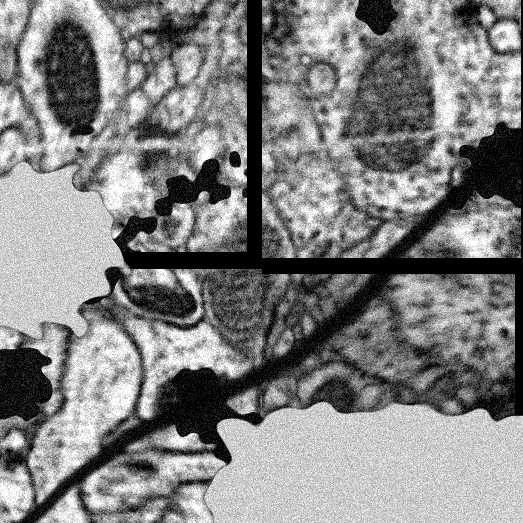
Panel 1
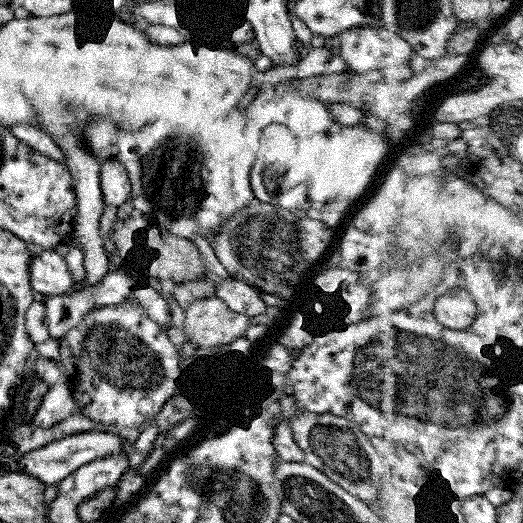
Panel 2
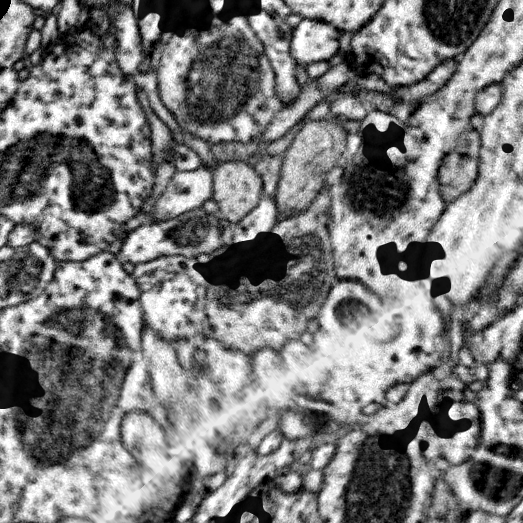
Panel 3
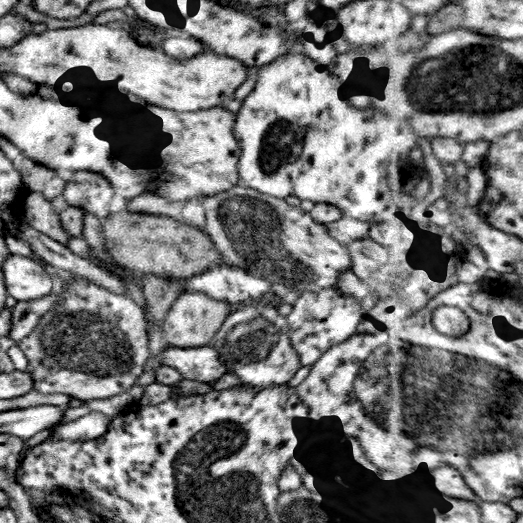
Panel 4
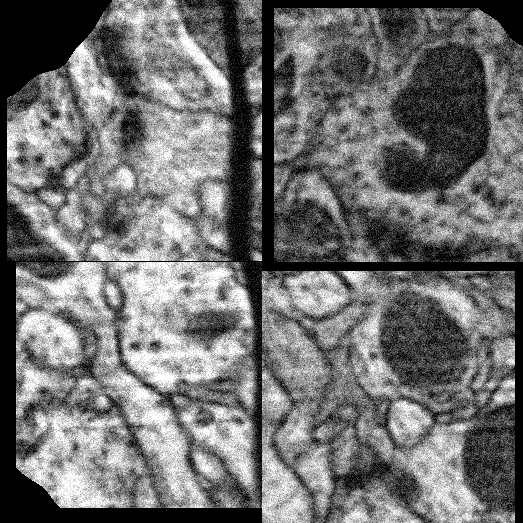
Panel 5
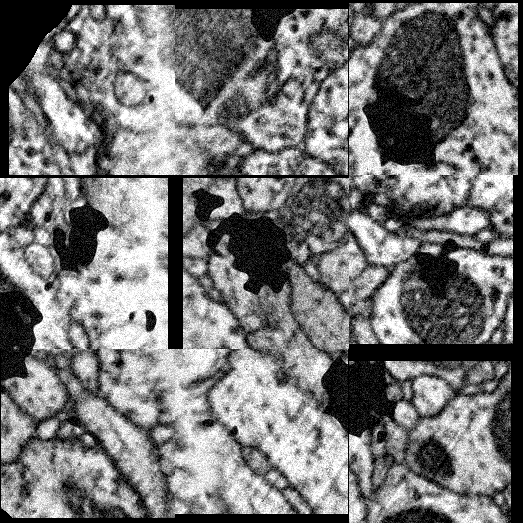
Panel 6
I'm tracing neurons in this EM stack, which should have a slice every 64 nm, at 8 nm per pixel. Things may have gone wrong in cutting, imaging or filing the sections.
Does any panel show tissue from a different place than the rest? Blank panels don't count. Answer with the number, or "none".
none

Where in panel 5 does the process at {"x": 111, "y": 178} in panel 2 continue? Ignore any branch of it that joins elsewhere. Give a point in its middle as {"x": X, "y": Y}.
{"x": 294, "y": 436}

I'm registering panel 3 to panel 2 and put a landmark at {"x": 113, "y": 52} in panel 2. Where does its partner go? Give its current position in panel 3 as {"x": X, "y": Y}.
{"x": 503, "y": 194}

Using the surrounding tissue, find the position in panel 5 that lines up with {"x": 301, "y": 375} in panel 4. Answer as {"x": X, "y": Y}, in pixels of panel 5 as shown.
{"x": 301, "y": 161}

